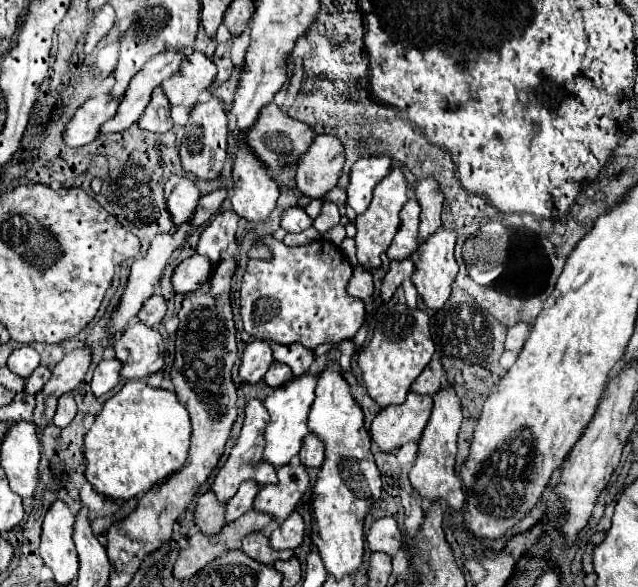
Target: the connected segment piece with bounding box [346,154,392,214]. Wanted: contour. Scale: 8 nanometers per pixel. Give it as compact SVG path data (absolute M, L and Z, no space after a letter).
M384 154L376 156L362 156L350 170L350 184L346 188L348 206L356 210L356 214L366 212L374 186L388 174L392 168L390 158Z

